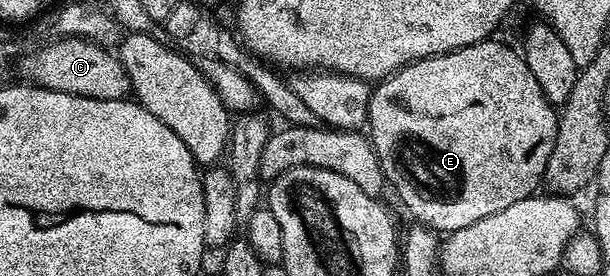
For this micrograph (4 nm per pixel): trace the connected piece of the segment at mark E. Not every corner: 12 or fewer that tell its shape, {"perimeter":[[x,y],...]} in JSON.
{"perimeter":[[498,40],[372,87],[386,183],[434,232],[542,185],[558,111]]}

